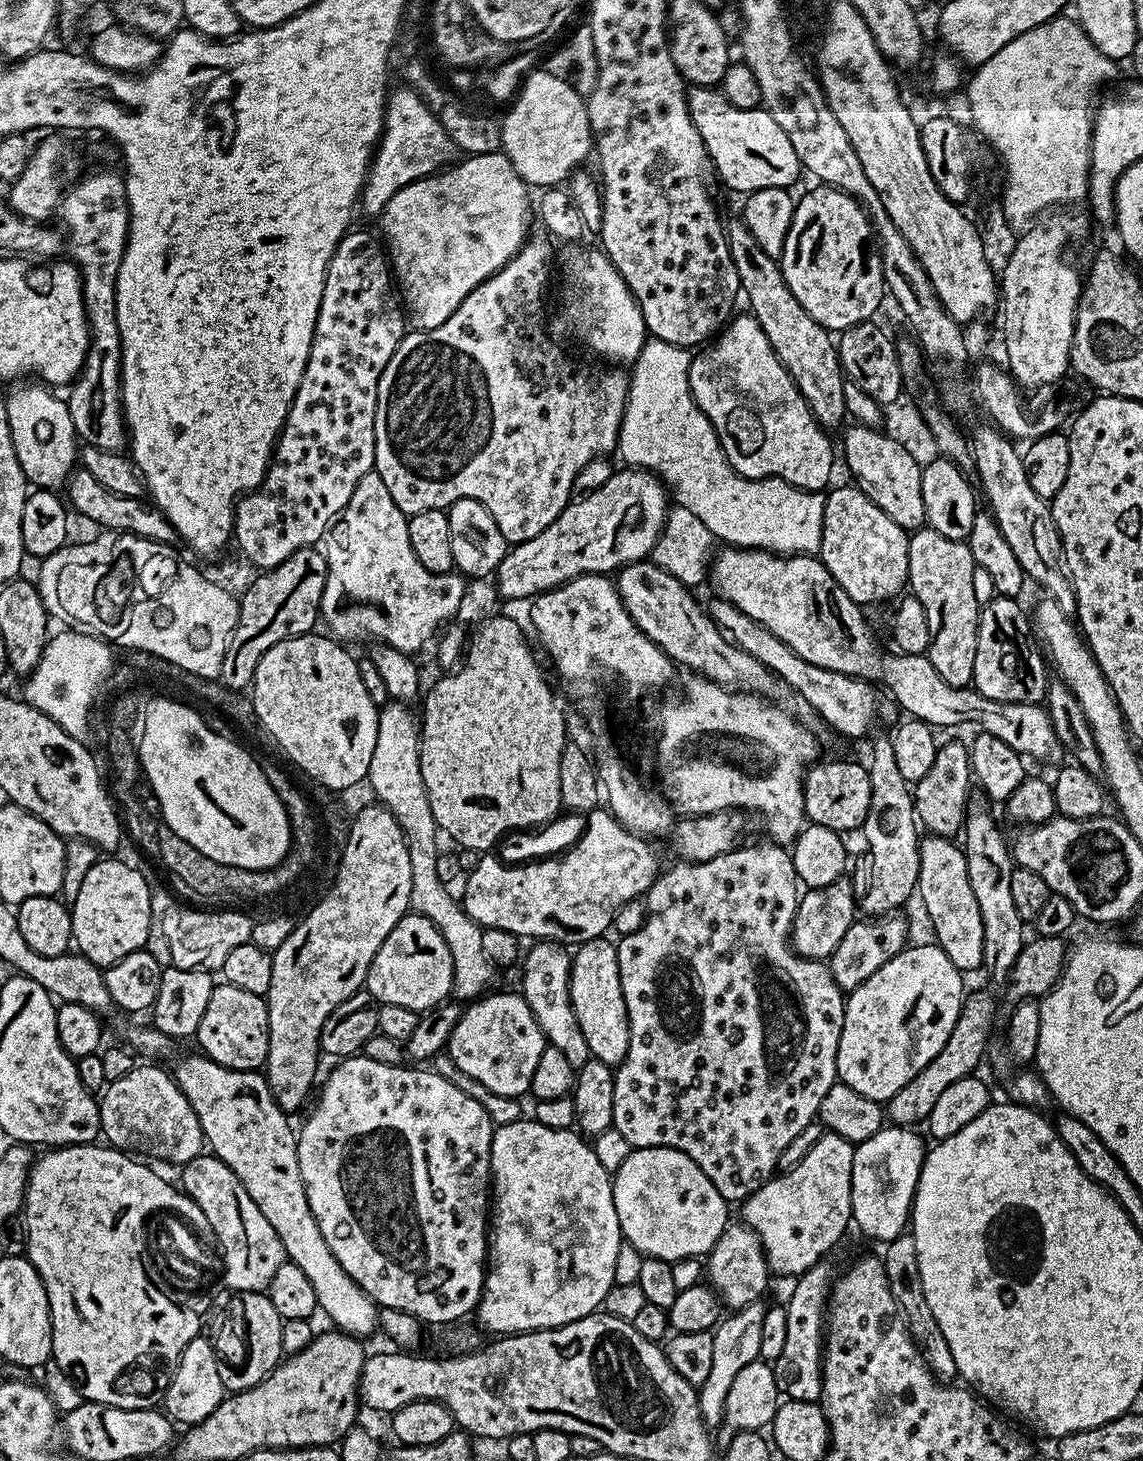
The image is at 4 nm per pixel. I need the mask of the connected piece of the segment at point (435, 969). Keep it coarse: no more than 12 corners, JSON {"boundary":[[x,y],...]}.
{"boundary":[[401,918],[370,962],[366,990],[421,1014],[452,990],[436,925]]}

